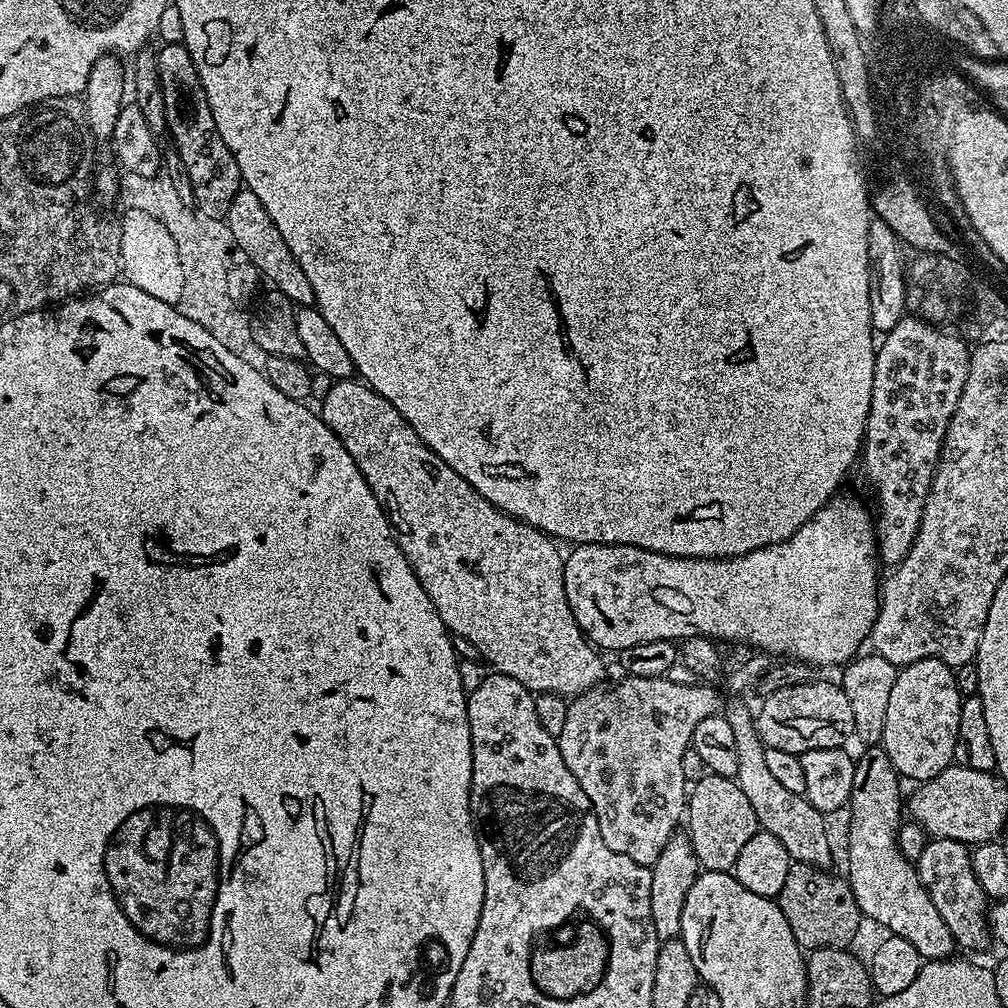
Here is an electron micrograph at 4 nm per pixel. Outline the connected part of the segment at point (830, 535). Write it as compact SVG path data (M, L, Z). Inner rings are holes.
M843 494L833 496L814 514L814 518L807 520L790 538L741 556L730 556L718 560L699 560L685 556L667 556L661 552L651 552L629 544L577 544L571 551L572 553L567 553L564 562L564 585L566 586L566 598L570 602L570 610L589 641L597 649L609 648L612 654L619 654L622 650L626 650L630 646L638 646L642 642L654 642L655 640L679 642L687 636L706 636L716 642L741 640L744 644L753 644L756 647L753 649L759 650L761 653L773 654L772 652L777 652L780 656L793 656L796 660L805 660L808 664L821 664L824 668L830 667L831 664L844 666L861 651L860 643L863 640L865 643L871 637L872 627L876 621L876 612L880 609L878 580L876 584L878 541L874 516L869 505L867 508L862 501L855 500L852 496L843 496Z

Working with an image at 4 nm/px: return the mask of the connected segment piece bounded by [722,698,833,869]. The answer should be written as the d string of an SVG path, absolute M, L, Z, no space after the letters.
M732 698L723 705L722 714L733 729L734 742L737 743L738 774L735 779L739 788L753 806L755 817L763 831L778 838L789 857L795 863L814 865L816 868L827 869L832 863L827 835L824 829L824 815L803 796L798 796L783 788L775 780L767 767L765 750L755 723L755 713L740 698Z

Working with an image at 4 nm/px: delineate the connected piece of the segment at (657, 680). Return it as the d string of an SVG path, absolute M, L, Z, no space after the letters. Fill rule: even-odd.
M625 675L623 679L618 681L613 688L597 686L591 688L588 692L584 692L581 696L575 697L566 710L566 723L558 738L558 743L560 753L570 770L570 774L574 774L574 778L578 778L578 786L582 786L582 790L586 790L586 798L590 798L592 809L598 818L598 830L602 830L602 842L606 842L606 846L610 846L610 850L615 850L617 854L626 854L626 858L634 858L634 862L651 866L658 858L658 854L662 854L666 842L670 842L670 838L677 835L679 828L676 827L679 824L681 827L682 817L686 812L686 781L682 774L682 754L686 754L686 750L692 743L694 726L698 726L698 722L702 722L702 718L717 715L722 708L722 699L720 700L719 694L715 692L717 691L715 687L703 682L679 684L668 680L665 675Z

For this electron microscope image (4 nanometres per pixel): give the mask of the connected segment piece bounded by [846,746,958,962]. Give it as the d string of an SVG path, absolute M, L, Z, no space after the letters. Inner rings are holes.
M868 746L863 749L864 753L858 756L856 760L856 769L854 770L854 786L852 787L852 799L850 801L850 807L852 810L852 821L850 822L850 834L849 834L849 858L846 863L846 879L848 884L854 890L854 898L858 902L861 913L865 917L868 916L872 920L877 920L882 927L888 928L887 930L893 936L901 936L906 938L906 942L910 942L914 946L914 950L918 950L921 961L927 962L929 960L946 960L953 955L952 951L957 951L958 945L956 939L950 934L950 930L946 930L946 922L942 922L942 914L938 914L937 908L934 907L934 902L930 898L930 894L922 886L920 881L920 875L916 872L916 865L913 861L908 860L902 854L902 850L898 846L898 838L896 837L900 832L900 826L902 823L902 817L900 817L900 808L902 812L902 800L900 804L900 784L902 785L902 777L899 772L896 771L894 762L890 762L890 758L884 753L883 747L880 746Z

